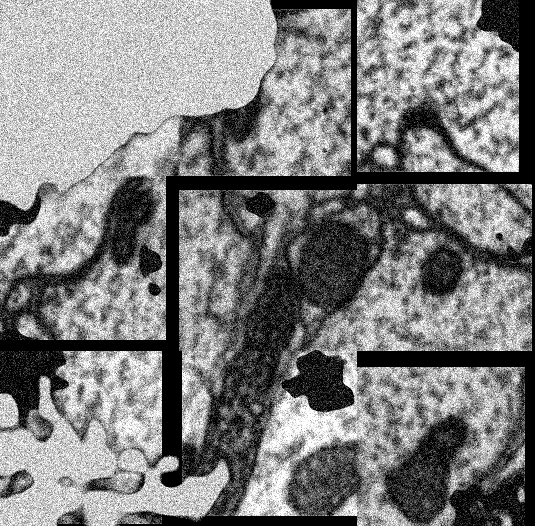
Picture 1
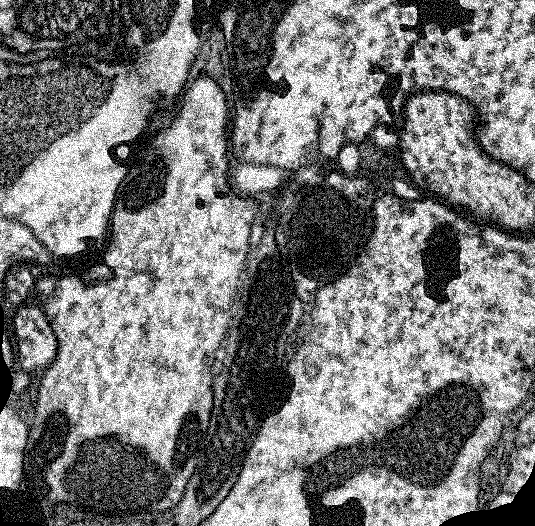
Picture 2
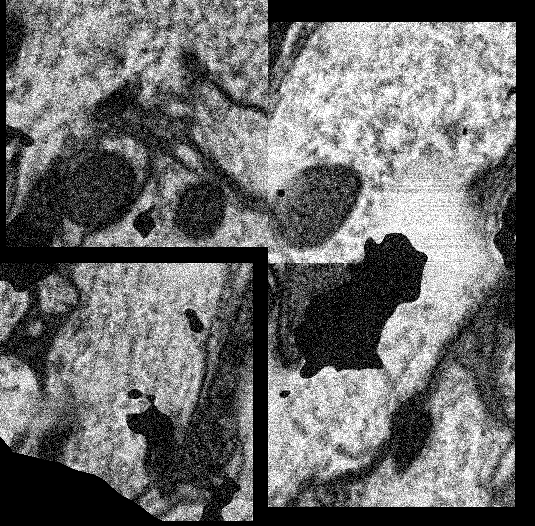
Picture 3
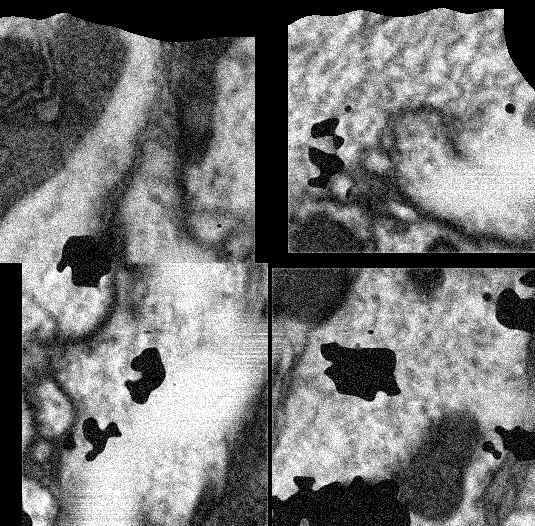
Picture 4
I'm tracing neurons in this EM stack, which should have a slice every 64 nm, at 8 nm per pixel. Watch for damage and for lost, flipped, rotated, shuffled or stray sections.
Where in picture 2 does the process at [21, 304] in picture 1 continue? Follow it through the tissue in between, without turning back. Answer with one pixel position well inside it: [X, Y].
[20, 280]

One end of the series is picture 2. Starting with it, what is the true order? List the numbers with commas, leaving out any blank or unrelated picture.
2, 4, 1, 3

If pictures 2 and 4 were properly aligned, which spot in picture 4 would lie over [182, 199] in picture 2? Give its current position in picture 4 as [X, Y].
[145, 251]

